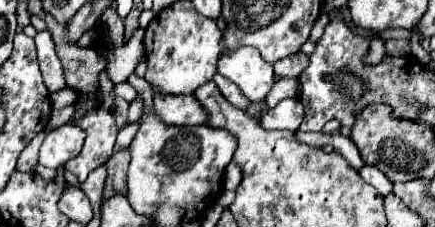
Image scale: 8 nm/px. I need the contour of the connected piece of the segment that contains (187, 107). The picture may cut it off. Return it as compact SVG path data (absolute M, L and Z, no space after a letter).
M154 91L152 111L166 125L204 125L208 119L194 95L166 95Z

